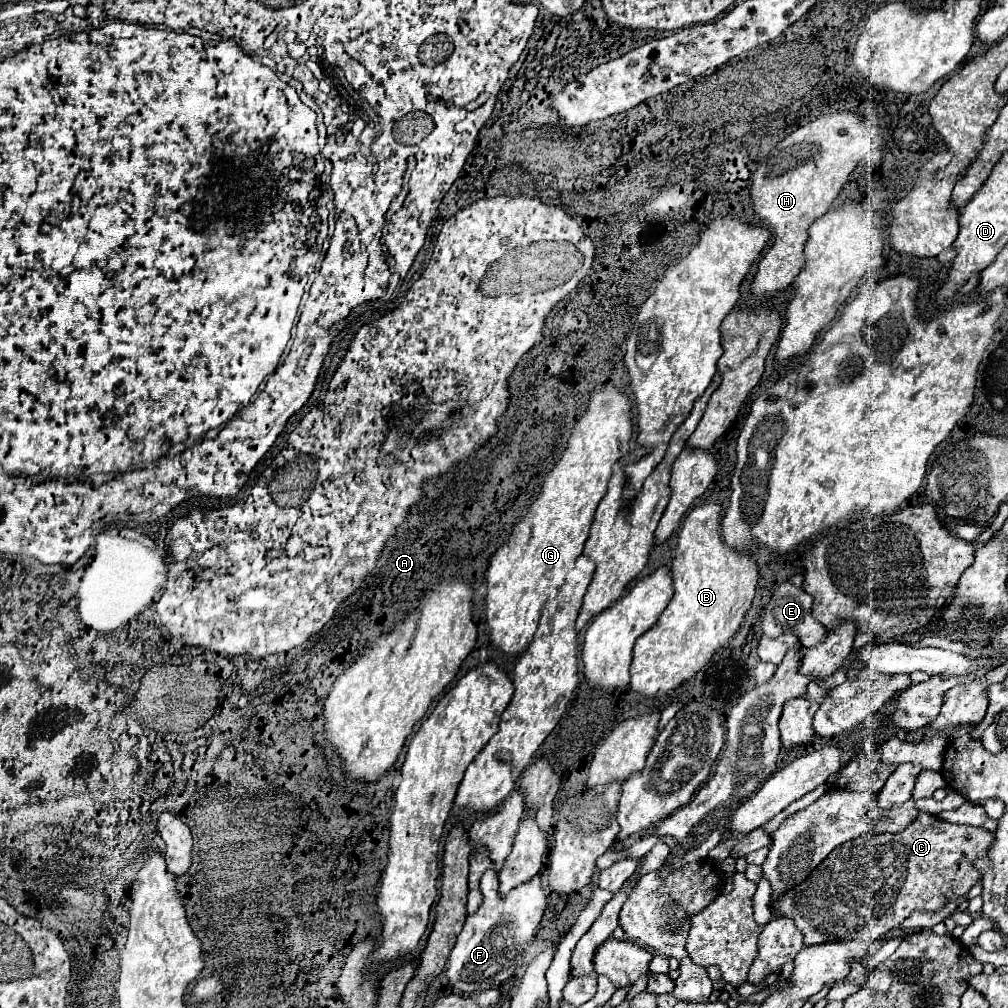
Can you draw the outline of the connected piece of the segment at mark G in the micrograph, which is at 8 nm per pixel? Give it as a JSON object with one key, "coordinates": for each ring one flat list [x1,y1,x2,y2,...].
{"coordinates":[[604,386,590,394,588,406,576,420,562,458,544,478,540,496,496,550,486,570,486,618,492,628,492,646,502,652,524,652,538,628,540,608,560,588,566,574,574,568,576,558,582,554,594,510,606,494,612,466,630,450,630,408,632,404,620,388]]}

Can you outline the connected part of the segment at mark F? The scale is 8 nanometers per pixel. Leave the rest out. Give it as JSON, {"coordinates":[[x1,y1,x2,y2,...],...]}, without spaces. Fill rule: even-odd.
{"coordinates":[[494,868,486,870,480,880,484,902,476,914,466,918,464,928,458,934,448,958,446,978,450,986,462,994,498,988,514,974,514,968,522,958,524,946,534,936,548,904,548,892,542,888,540,876,534,876,518,888,512,888,506,896,498,894,498,884,498,872]]}

